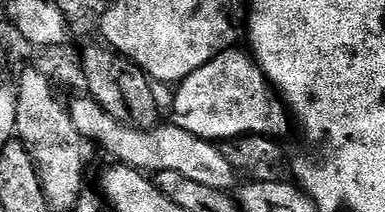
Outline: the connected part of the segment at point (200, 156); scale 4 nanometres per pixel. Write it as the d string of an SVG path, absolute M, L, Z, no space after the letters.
M81 95L76 97L74 101L71 99L68 104L72 122L76 122L76 130L82 135L83 141L90 143L91 140L92 143L99 144L108 155L114 156L110 158L113 158L117 163L126 164L129 168L137 168L146 174L176 170L178 174L184 174L187 178L201 182L204 186L216 186L216 190L230 190L239 183L240 176L233 162L225 151L222 153L218 149L221 147L215 141L196 138L196 134L188 134L188 130L180 130L173 122L166 122L163 128L158 128L159 126L135 128L123 124L122 121L112 118L112 114L108 114L95 100L91 100L89 95Z

